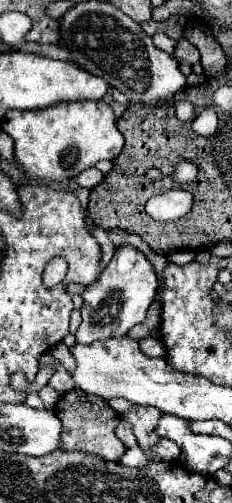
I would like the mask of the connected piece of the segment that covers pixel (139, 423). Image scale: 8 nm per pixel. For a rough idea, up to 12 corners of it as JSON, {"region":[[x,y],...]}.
{"region":[[133,406],[123,418],[131,422],[137,442],[149,450],[159,440],[155,422],[161,412]]}

